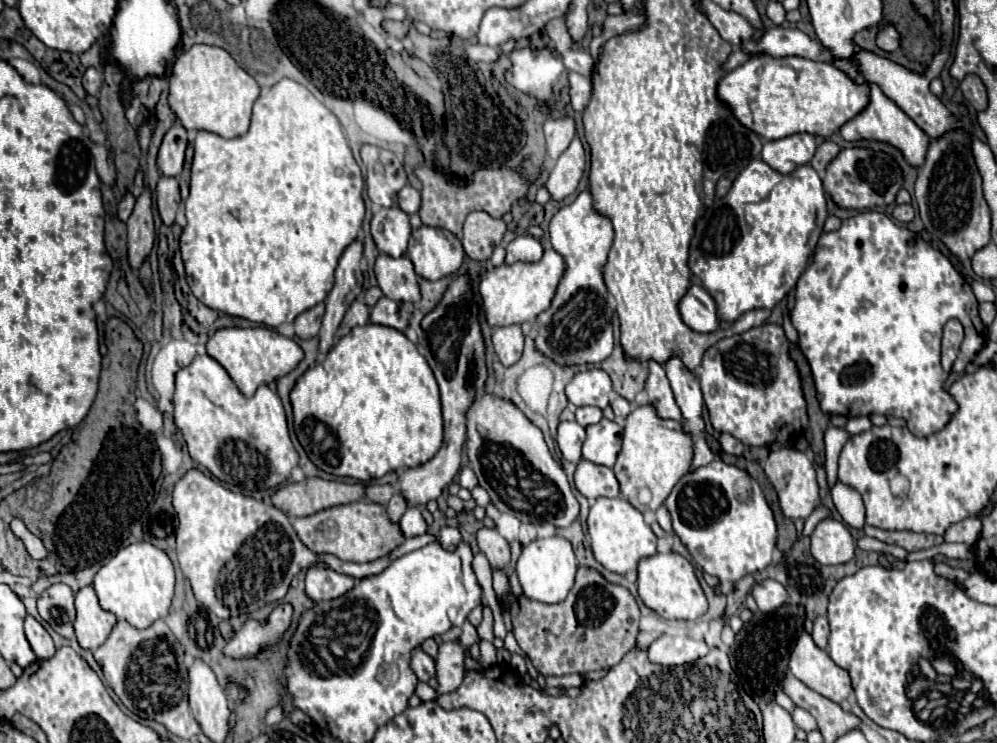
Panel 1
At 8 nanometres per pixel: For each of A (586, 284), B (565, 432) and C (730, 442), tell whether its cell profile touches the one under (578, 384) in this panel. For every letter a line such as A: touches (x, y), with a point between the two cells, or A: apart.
A: touches (591, 365)
B: apart
C: apart

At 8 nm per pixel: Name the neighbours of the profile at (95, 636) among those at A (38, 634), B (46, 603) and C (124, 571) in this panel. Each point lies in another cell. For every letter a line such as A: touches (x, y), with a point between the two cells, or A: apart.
A: apart
B: touches (74, 617)
C: touches (100, 605)

